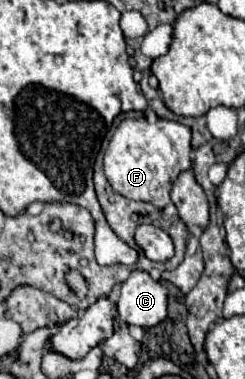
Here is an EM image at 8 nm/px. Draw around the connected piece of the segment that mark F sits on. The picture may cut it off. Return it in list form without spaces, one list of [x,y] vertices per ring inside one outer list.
[[[125,118],[105,152],[105,176],[113,190],[129,200],[149,202],[159,210],[171,202],[171,186],[187,168],[191,168],[191,130],[173,120],[151,124],[145,118]]]

